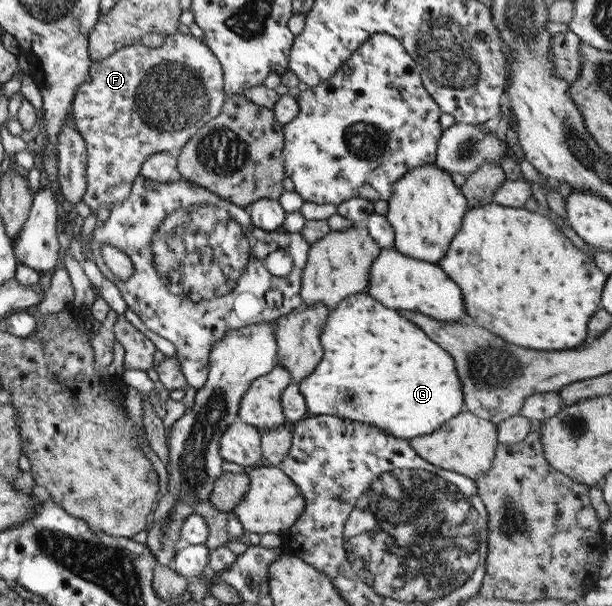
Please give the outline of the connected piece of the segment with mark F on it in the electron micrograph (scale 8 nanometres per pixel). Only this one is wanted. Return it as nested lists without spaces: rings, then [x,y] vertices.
[[[178,31],[174,34],[166,35],[163,39],[162,46],[159,48],[146,48],[146,46],[137,43],[132,46],[124,46],[99,62],[91,62],[88,67],[88,78],[82,84],[78,85],[70,110],[75,128],[82,135],[84,146],[86,147],[86,189],[84,189],[85,193],[82,194],[82,201],[91,210],[95,211],[100,204],[104,204],[104,206],[110,208],[112,203],[124,200],[128,196],[128,193],[130,193],[130,189],[132,189],[132,181],[140,174],[140,165],[142,165],[144,159],[148,155],[160,151],[176,155],[182,148],[182,145],[188,142],[188,139],[198,128],[201,128],[208,120],[217,116],[219,110],[222,108],[225,95],[223,90],[223,72],[220,64],[212,55],[212,52],[203,44],[203,40],[196,39],[190,34],[183,34]]]

